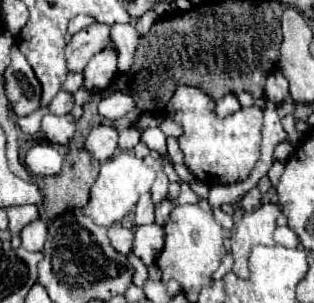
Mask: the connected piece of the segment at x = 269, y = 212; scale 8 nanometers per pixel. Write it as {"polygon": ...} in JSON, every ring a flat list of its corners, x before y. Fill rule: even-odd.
{"polygon":[[264,203,262,207,254,209,250,213,244,213,242,219,236,223,236,233,232,235,232,249,230,251,232,251,234,259,232,271,239,279,248,279,250,277,250,249,252,247,258,247,258,245,274,247,275,244,280,245,280,247,298,247,298,237,296,237,294,231,290,231,288,227,278,227,276,229,278,213,280,213,280,205]]}

